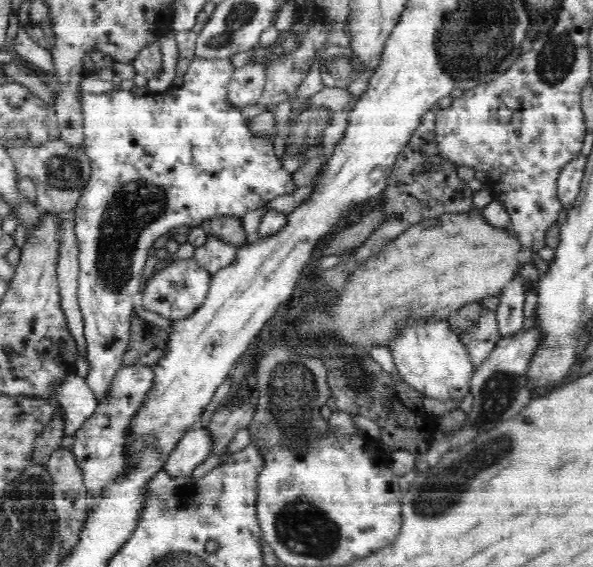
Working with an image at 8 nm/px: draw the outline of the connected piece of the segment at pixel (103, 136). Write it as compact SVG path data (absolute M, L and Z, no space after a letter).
M195 56L191 60L186 74L184 74L182 86L170 88L170 92L166 90L164 94L162 92L150 92L150 96L140 96L123 89L112 90L112 92L106 92L106 94L88 94L83 90L80 92L82 94L82 114L84 115L83 128L86 128L84 130L84 147L91 161L91 177L75 208L74 234L79 248L78 303L84 318L84 337L86 338L86 347L88 347L89 370L85 381L94 391L94 397L98 399L98 404L107 397L113 376L123 366L123 355L127 352L129 346L131 320L135 316L133 296L136 296L140 290L146 256L151 253L150 246L156 242L158 236L166 234L170 231L170 228L177 226L188 226L193 229L199 227L200 222L212 220L212 218L218 218L218 216L242 218L248 211L266 205L275 196L294 192L298 188L292 181L290 171L282 168L280 159L274 154L274 142L268 136L262 138L262 136L256 136L252 133L246 117L242 115L238 107L234 107L226 98L228 96L226 84L229 84L232 80L234 69L230 60L206 60Z

